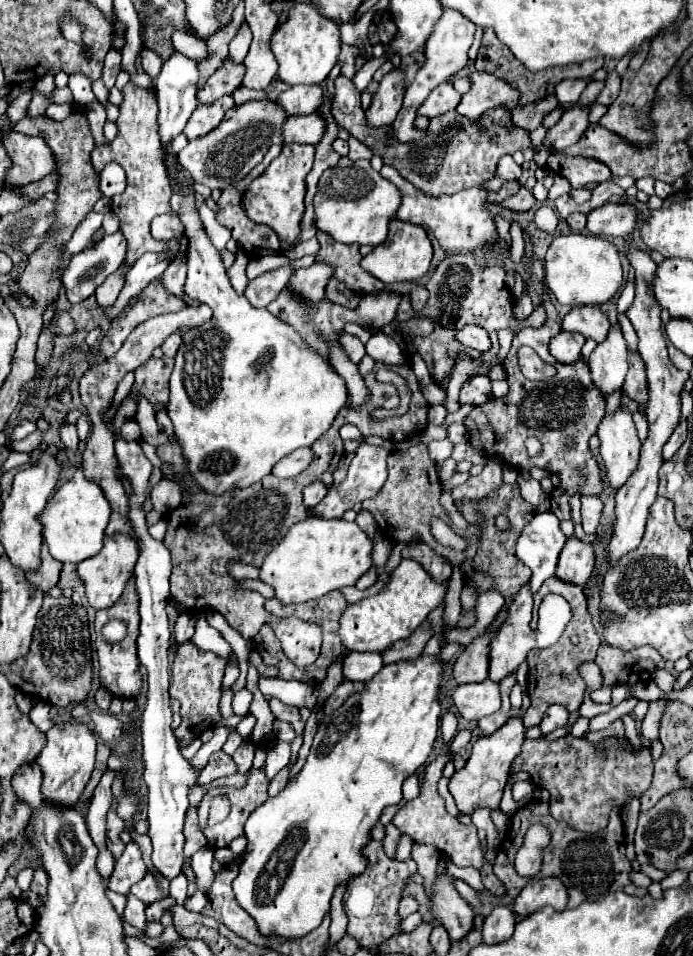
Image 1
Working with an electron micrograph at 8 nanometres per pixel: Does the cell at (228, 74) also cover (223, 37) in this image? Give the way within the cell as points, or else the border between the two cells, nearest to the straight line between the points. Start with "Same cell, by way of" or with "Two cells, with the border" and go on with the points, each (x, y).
Two cells, with the border (207, 82), (207, 79), (209, 79), (209, 77), (211, 77), (211, 75), (215, 73), (215, 71), (219, 67), (221, 67), (221, 65), (228, 58)

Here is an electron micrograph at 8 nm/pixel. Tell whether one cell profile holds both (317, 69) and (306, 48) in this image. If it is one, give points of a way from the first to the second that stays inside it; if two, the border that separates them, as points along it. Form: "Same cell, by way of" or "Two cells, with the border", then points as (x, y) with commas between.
Same cell, by way of (306, 60)

